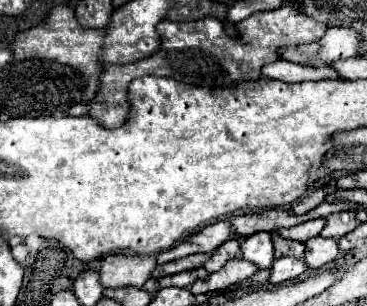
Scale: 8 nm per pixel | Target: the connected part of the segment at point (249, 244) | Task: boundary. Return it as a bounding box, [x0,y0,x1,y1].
[240,232,274,268]

